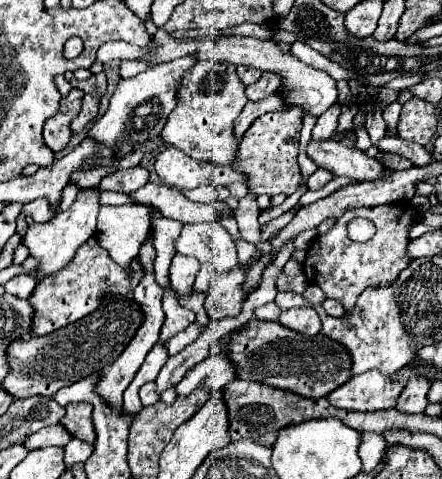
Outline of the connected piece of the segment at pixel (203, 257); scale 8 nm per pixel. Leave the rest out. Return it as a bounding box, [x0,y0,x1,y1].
[175,221,239,293]

